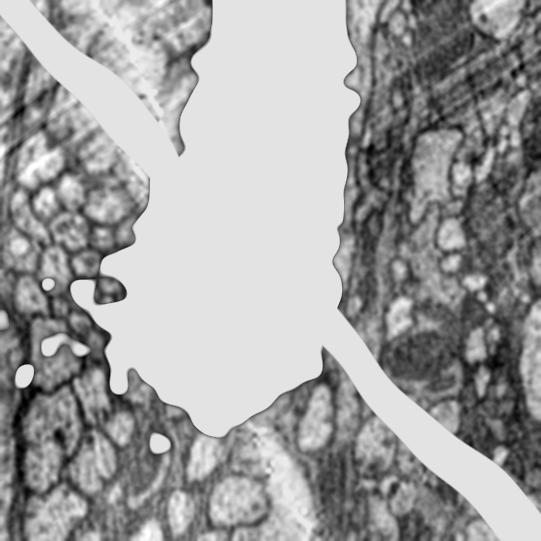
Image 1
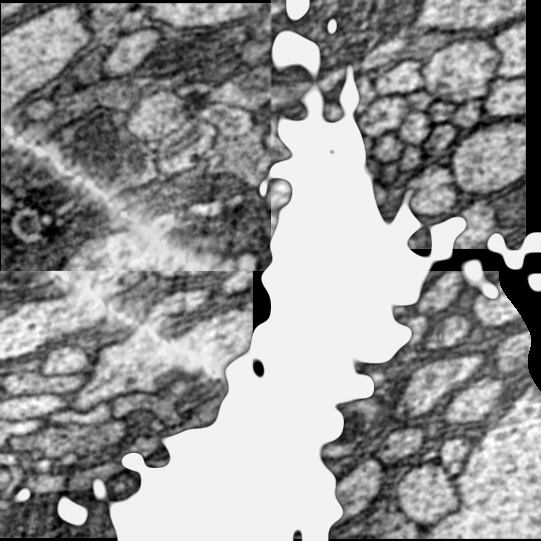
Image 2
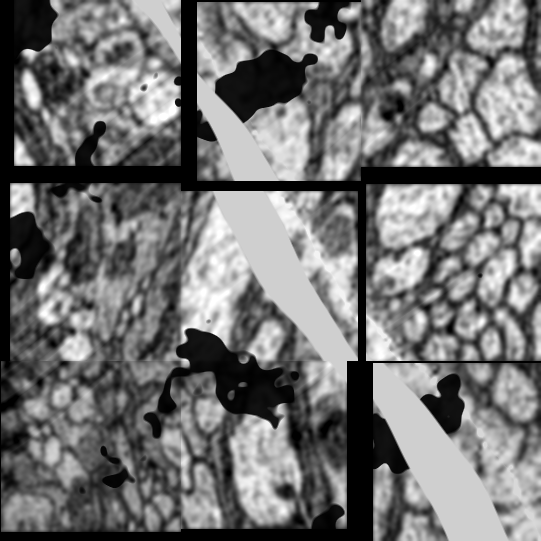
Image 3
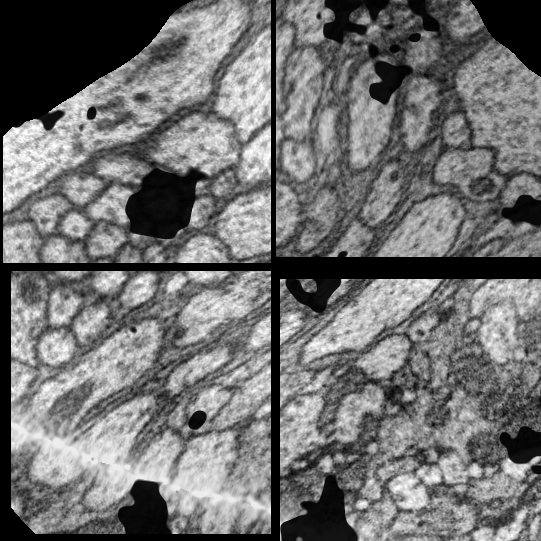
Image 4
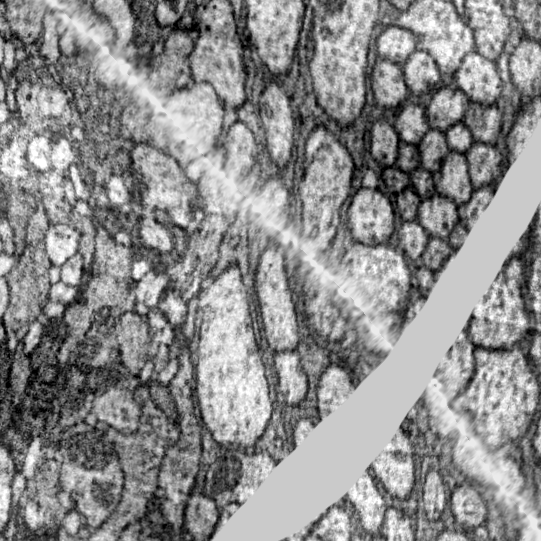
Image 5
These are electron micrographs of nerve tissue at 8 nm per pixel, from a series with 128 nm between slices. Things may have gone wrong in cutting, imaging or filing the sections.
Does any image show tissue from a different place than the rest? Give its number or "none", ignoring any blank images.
none

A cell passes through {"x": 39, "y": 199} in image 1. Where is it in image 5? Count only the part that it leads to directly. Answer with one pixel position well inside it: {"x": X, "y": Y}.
{"x": 458, "y": 138}

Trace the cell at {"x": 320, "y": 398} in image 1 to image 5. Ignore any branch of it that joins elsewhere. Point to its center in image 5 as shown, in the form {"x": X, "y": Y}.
{"x": 201, "y": 517}

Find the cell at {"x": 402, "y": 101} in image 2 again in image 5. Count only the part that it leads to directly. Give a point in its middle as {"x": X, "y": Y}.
{"x": 451, "y": 181}

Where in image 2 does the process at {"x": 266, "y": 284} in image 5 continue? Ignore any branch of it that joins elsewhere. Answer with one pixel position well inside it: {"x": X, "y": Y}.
{"x": 351, "y": 495}

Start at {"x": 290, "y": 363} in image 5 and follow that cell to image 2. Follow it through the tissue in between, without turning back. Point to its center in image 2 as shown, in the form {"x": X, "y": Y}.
{"x": 401, "y": 445}

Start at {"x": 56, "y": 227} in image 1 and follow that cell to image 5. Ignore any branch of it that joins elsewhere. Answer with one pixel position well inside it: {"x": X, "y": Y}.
{"x": 433, "y": 149}

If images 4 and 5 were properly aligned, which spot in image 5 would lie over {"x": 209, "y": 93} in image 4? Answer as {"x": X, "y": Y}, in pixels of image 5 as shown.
{"x": 533, "y": 366}

